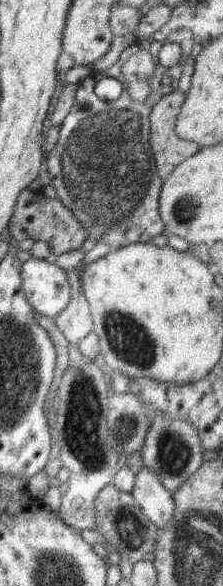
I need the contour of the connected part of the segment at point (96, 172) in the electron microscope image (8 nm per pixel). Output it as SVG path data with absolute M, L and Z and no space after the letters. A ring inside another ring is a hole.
M179 28L177 30L177 33L172 34L172 39L176 41L179 44L179 47L181 47L181 60L179 61L179 64L175 65L171 68L164 68L161 66L161 69L165 69L165 74L161 74L161 78L157 78L157 65L161 65L159 62L159 56L158 52L161 48L161 46L167 41L152 41L153 44L153 61L155 63L155 73L153 73L152 77L152 83L151 83L151 91L148 95L148 98L143 101L133 101L130 98L129 92L128 92L128 83L126 83L125 77L123 77L123 72L121 72L121 68L123 64L126 63L127 59L131 57L131 55L136 54L138 51L142 50L139 47L139 42L137 41L135 44L128 46L121 54L120 59L115 63L113 66L109 67L109 69L103 71L103 72L93 72L89 77L86 79L81 80L78 83L77 91L74 97L74 104L73 107L69 110L69 113L65 116L65 119L62 121L62 124L60 125L60 136L57 142L54 144L55 147L49 151L47 155L47 160L45 161L46 166L48 167L48 173L51 177L51 183L53 187L57 190L57 197L61 200L61 204L64 207L67 207L71 213L73 213L73 216L75 216L80 222L81 225L88 231L88 237L89 239L96 239L98 243L101 243L101 245L106 245L110 249L117 249L120 247L123 247L124 245L129 245L132 243L147 243L150 241L150 237L153 237L154 235L163 234L164 229L164 223L162 222L161 216L159 216L159 196L161 191L161 179L155 179L155 177L159 177L157 175L157 169L156 167L156 161L150 146L150 113L152 110L152 107L161 99L161 97L164 96L166 89L164 89L159 80L162 79L164 75L169 76L169 69L171 69L171 79L173 81L179 80L179 77L182 75L183 71L183 64L185 64L185 61L188 59L188 55L191 53L193 44L194 44L194 35L185 28ZM111 77L113 79L117 79L123 83L123 91L122 94L119 96L119 99L116 99L115 101L105 101L101 99L95 92L94 87L95 84L103 78Z

